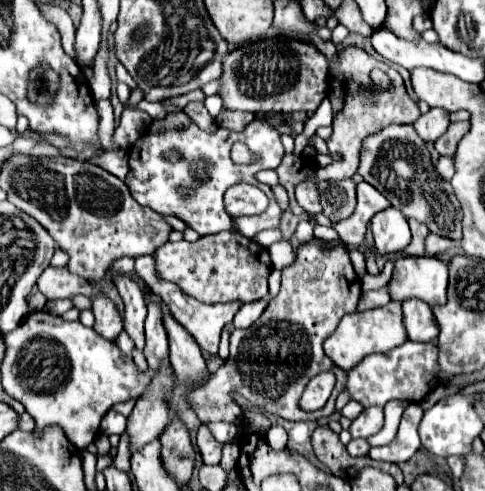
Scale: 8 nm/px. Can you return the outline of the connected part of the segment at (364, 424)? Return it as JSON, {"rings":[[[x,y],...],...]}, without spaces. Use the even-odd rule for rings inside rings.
{"rings":[[[370,406],[350,424],[350,434],[352,438],[368,438],[376,434],[382,428],[382,424],[384,424],[384,408]]]}

